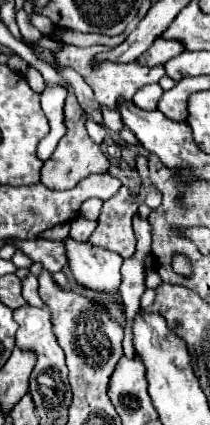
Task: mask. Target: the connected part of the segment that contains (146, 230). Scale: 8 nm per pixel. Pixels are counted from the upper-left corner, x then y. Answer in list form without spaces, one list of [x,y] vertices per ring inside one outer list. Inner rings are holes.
[[[134,217],[134,233],[138,239],[136,253],[124,261],[122,265],[122,285],[120,285],[120,295],[125,304],[125,326],[124,338],[122,342],[124,355],[128,358],[135,357],[132,343],[132,324],[134,313],[138,313],[140,307],[140,297],[146,291],[144,279],[146,279],[146,267],[150,267],[150,223],[148,219],[138,219]]]

